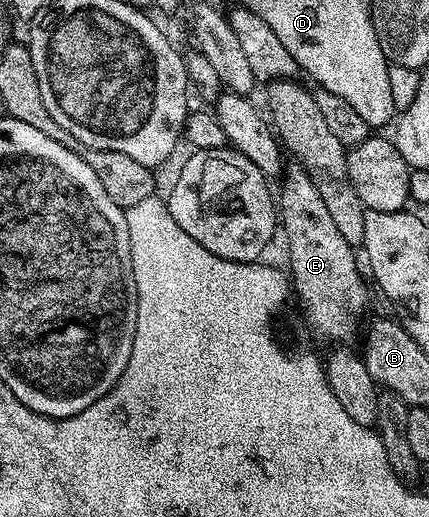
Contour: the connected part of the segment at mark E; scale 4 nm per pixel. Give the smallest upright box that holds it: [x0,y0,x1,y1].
[277,163,368,342]

